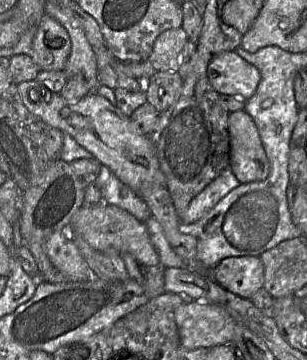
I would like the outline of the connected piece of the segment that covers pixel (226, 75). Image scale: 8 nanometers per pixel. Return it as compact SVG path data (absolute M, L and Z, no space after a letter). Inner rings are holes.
M235 51L215 55L207 66L207 77L215 91L247 100L260 82L259 70Z

